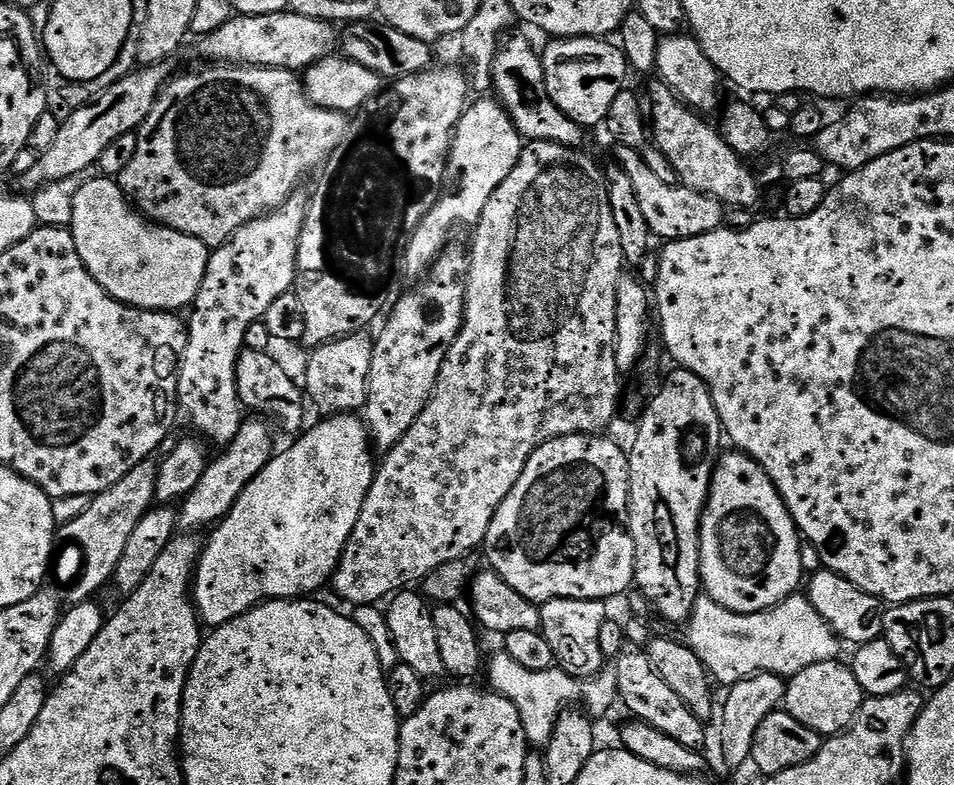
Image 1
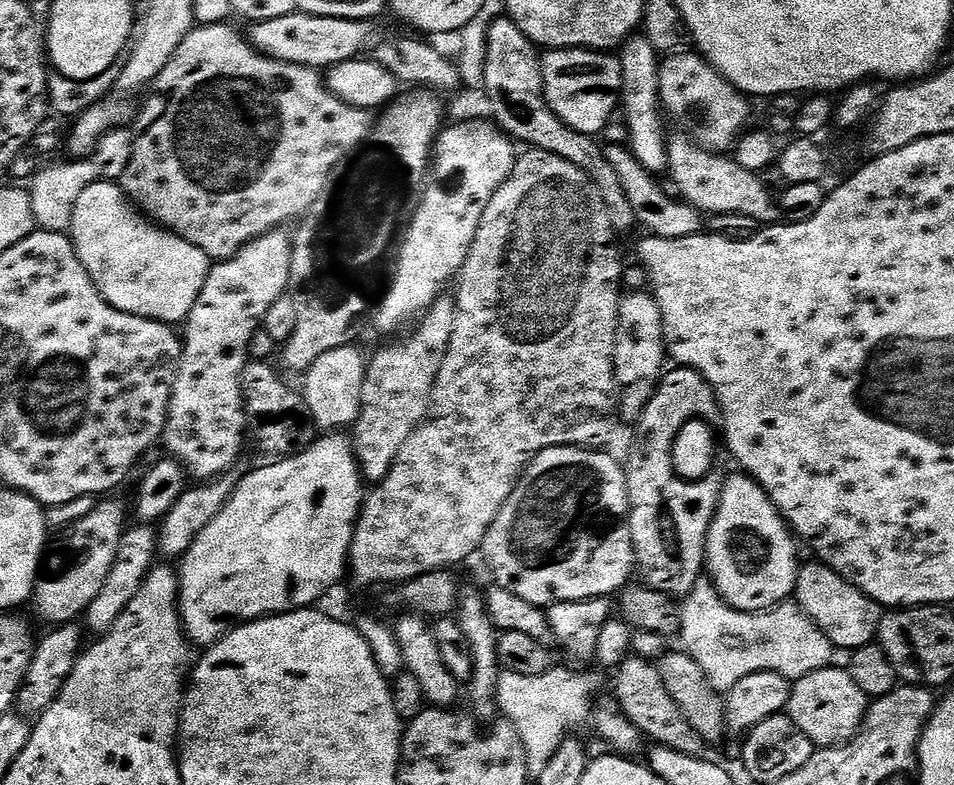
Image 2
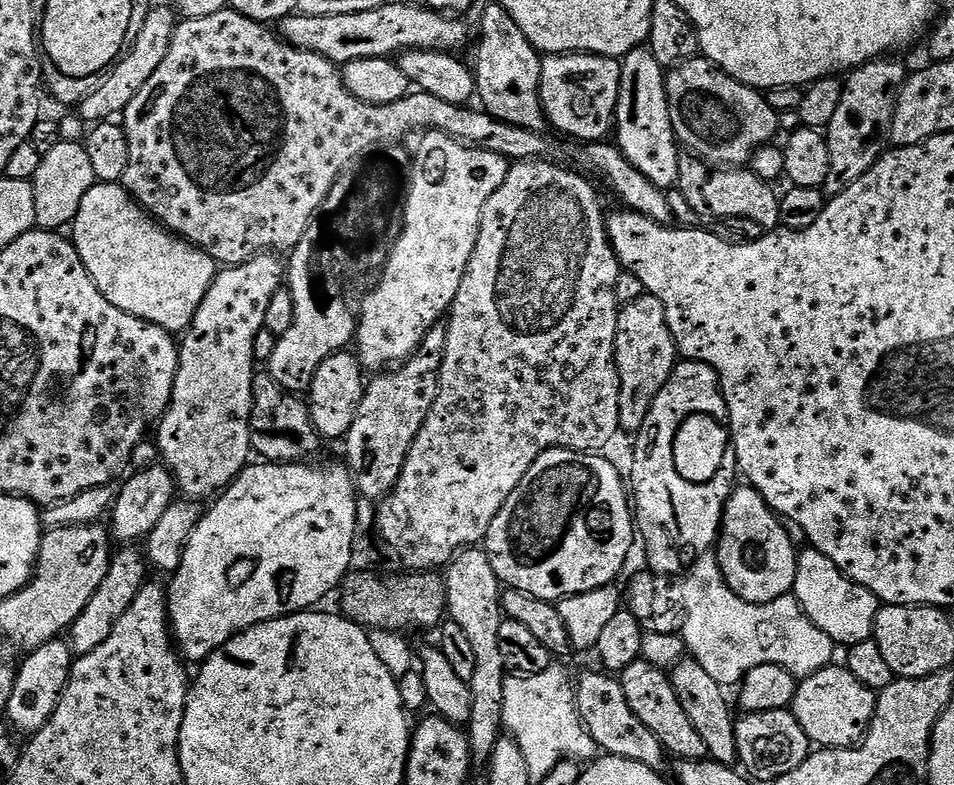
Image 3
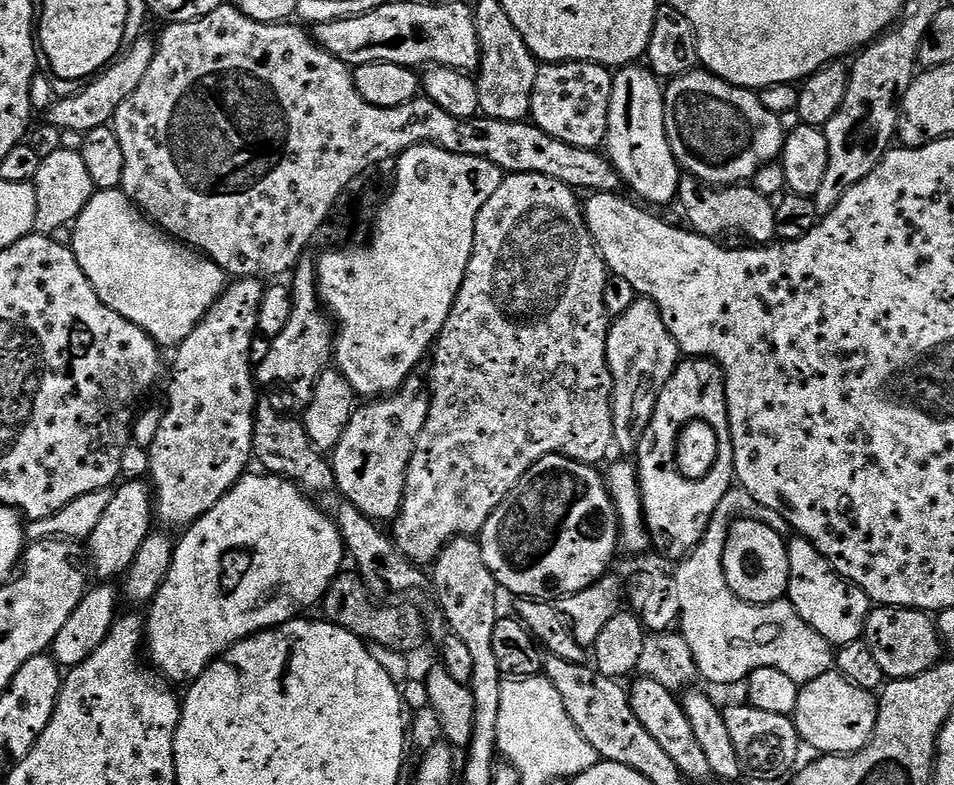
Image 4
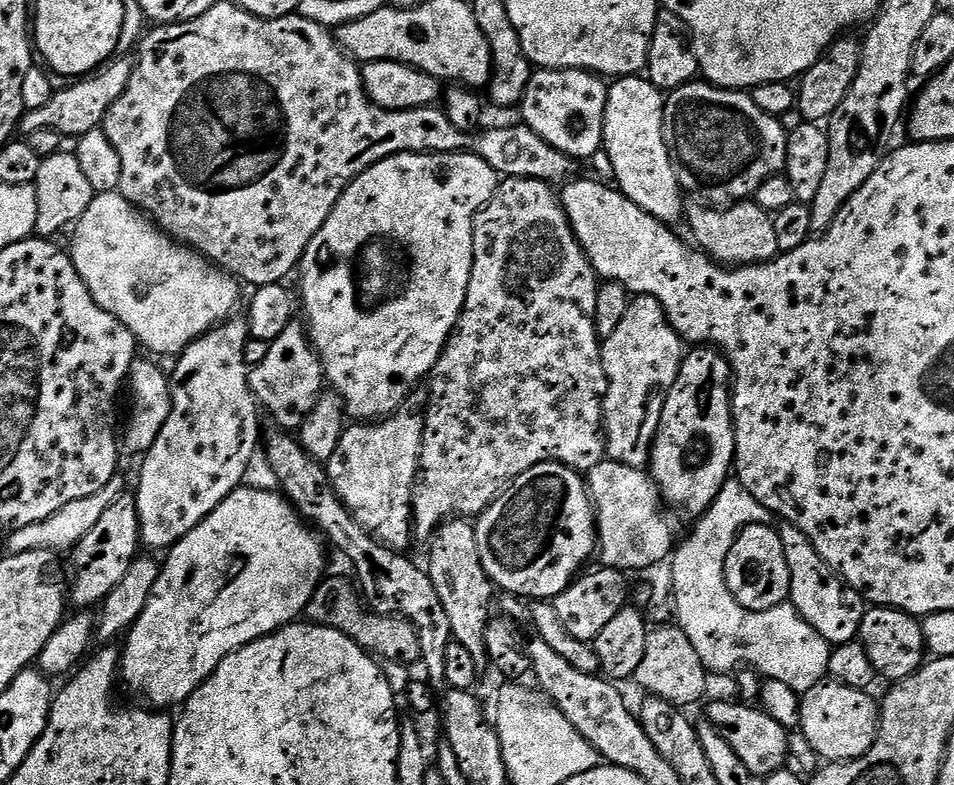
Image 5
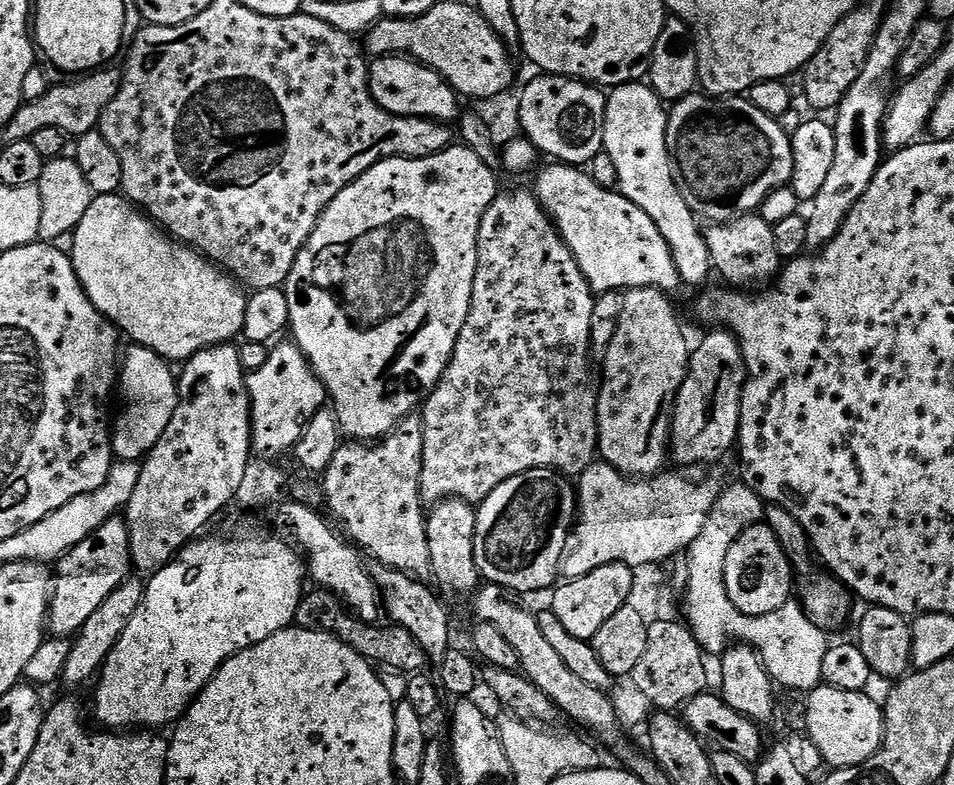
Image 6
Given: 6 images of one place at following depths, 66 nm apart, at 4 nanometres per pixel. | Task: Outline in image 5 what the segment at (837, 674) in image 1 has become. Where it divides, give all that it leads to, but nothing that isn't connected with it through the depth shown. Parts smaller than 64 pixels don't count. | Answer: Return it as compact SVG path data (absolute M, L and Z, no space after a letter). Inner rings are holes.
M825 678L810 691L799 697L799 731L804 731L804 740L821 756L824 762L839 762L862 758L874 746L876 731L880 728L877 701L868 697L863 688L851 688L836 680Z

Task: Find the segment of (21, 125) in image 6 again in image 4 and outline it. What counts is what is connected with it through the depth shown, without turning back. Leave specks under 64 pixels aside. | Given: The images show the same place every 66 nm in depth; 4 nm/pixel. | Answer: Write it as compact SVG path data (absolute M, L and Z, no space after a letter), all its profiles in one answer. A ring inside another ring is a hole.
M140 36L136 41L127 45L126 51L119 58L112 61L107 68L103 69L91 82L85 83L81 92L73 96L64 96L46 116L47 123L58 126L65 134L77 132L83 134L90 130L98 130L103 124L111 125L112 119L116 117L118 106L138 90L142 78L146 78L146 70L150 70L150 62L154 62L157 41L148 36Z

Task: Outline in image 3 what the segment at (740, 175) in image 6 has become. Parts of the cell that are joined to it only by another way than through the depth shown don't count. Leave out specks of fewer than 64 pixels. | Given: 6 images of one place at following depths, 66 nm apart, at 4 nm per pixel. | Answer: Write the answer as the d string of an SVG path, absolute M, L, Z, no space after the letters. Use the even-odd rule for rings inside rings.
M693 58L677 64L664 77L665 97L668 100L670 126L677 145L691 159L707 164L712 170L727 170L747 165L755 152L778 132L778 114L768 105L767 99L757 89L739 84L732 76L721 72L716 65L703 58Z

